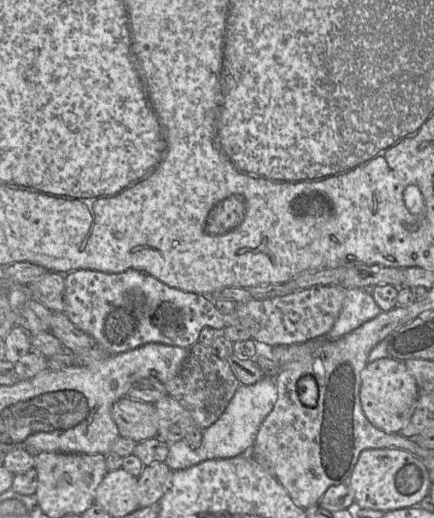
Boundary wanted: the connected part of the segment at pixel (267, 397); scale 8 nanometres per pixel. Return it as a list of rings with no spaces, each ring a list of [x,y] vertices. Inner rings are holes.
[[[264,376],[252,385],[239,385],[222,415],[211,426],[203,430],[201,445],[192,449],[184,439],[169,445],[164,461],[172,471],[188,469],[209,460],[229,459],[252,453],[258,430],[272,411],[277,401],[274,378]]]

